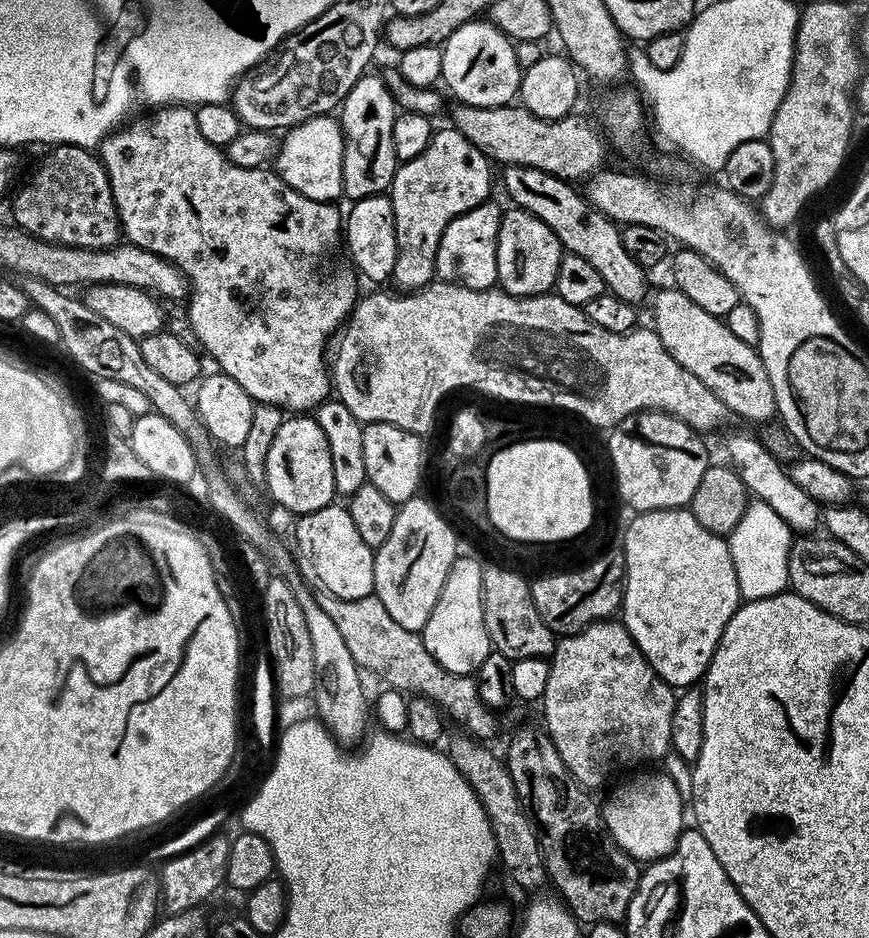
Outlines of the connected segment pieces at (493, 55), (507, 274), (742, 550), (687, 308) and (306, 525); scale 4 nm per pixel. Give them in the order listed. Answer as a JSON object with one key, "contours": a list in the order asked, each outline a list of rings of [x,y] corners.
{"contours":[[[[499,27],[484,28],[468,36],[457,48],[444,52],[443,83],[448,83],[455,99],[475,108],[502,108],[519,97],[522,83],[522,64],[516,57],[517,45]]],[[[509,207],[500,217],[496,257],[498,258],[499,287],[511,296],[542,296],[556,287],[562,258],[566,255],[560,239],[534,214],[524,208]]],[[[753,499],[728,537],[731,560],[734,562],[735,577],[741,599],[761,600],[776,596],[789,585],[789,554],[794,543],[794,534],[782,518],[766,503]]],[[[675,286],[664,288],[652,300],[652,320],[654,331],[664,343],[664,348],[694,378],[702,381],[728,407],[729,413],[742,416],[760,424],[763,420],[776,416],[774,390],[762,366],[759,351],[753,345],[742,342],[734,330],[728,328],[721,317],[706,314],[691,296],[682,294]]],[[[333,502],[322,510],[305,512],[297,520],[300,521],[296,524],[296,544],[313,574],[320,579],[319,587],[323,591],[347,600],[366,598],[375,593],[374,549],[366,546],[359,536],[343,503]]]]}

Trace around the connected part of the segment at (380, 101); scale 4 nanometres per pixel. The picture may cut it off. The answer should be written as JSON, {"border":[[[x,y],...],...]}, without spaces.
{"border":[[[369,74],[350,90],[338,113],[344,129],[344,196],[355,202],[371,196],[383,196],[396,177],[398,161],[394,150],[394,122],[398,107],[383,75]]]}

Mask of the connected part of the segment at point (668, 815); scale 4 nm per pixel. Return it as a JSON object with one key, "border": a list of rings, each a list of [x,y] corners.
{"border":[[[662,770],[638,774],[624,781],[602,804],[602,815],[609,836],[629,857],[642,864],[660,860],[676,848],[680,833],[684,830],[684,812],[686,816],[678,786]]]}

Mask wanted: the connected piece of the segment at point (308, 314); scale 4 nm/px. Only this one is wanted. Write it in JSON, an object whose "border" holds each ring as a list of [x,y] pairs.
{"border":[[[172,106],[159,114],[149,116],[152,117],[142,121],[137,128],[132,128],[129,132],[121,131],[105,140],[98,149],[100,162],[110,178],[110,190],[114,190],[114,202],[118,210],[123,239],[142,250],[150,250],[158,254],[164,260],[171,260],[183,272],[190,285],[190,295],[186,301],[188,324],[196,335],[195,343],[205,353],[208,351],[212,355],[212,360],[216,363],[213,365],[219,371],[234,378],[234,382],[238,382],[238,386],[242,386],[242,390],[246,390],[246,394],[250,394],[250,398],[256,404],[273,404],[292,414],[311,413],[318,405],[329,399],[332,378],[326,353],[329,351],[330,341],[343,329],[348,317],[352,315],[352,309],[355,308],[358,299],[358,291],[356,292],[358,276],[351,267],[340,268],[333,276],[319,276],[320,267],[323,266],[328,251],[339,240],[341,243],[342,212],[336,209],[335,203],[323,204],[298,194],[298,190],[291,188],[275,171],[264,168],[242,169],[234,162],[230,162],[222,149],[218,146],[210,146],[210,142],[206,142],[206,137],[198,130],[196,113],[191,107]]]}

